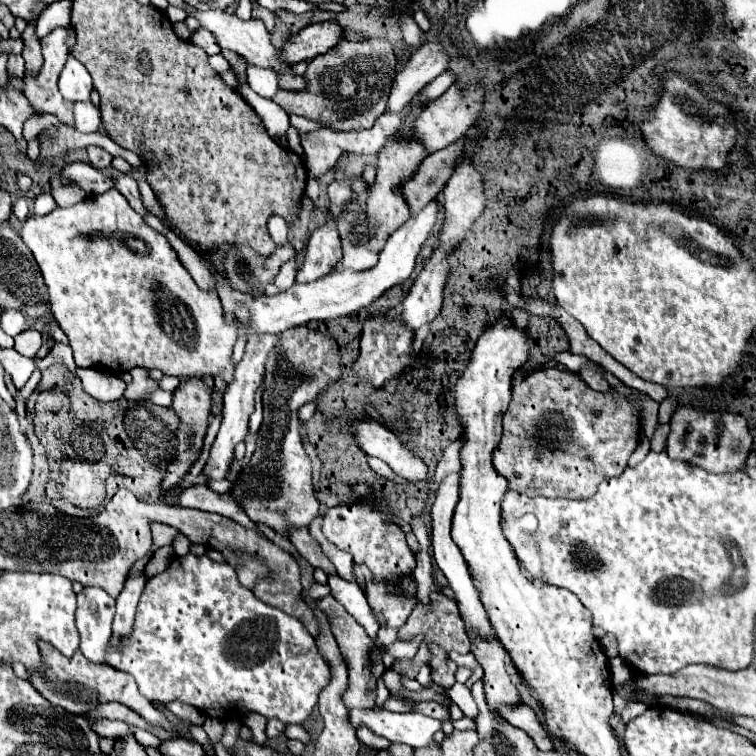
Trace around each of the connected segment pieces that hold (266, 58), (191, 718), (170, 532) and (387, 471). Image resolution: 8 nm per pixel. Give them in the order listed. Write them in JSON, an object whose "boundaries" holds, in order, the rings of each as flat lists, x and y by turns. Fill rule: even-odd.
{"boundaries":[[[184,5,184,7,188,9,188,13,190,13,192,17,196,17,196,19,200,21,200,27,208,29,208,31,216,37,216,43,218,43,220,47,226,47,226,49,236,51,238,55,246,57,250,63,254,63,254,65,258,65,258,67,272,67,272,69,276,69,278,73,282,73,280,79,278,79,278,83,280,83,282,89,296,91,296,89,304,89,304,87,306,87,306,81,304,81,302,75,292,75,292,73,290,73,290,65,278,61,278,49,272,47,270,35,268,35,268,31,266,31,262,19,242,21,242,19,238,19,234,13,230,15,230,13,222,11,222,9,206,9,206,11,200,11,200,9,194,9,194,7,190,7,190,5]],[[172,701,167,703,165,706,178,718,191,722,195,725,204,724,206,720,206,715,202,711,190,705,181,703,180,701]],[[152,523,150,525,152,529,152,541,154,541,154,547,164,547,164,545,170,545,174,535,178,533,178,529,172,529,168,525,162,525,162,523]],[[368,456,368,464,370,467,379,475,383,476,387,480,393,481,397,484,407,484,408,481,401,478,400,476,396,475,386,463,384,463,382,460]]]}

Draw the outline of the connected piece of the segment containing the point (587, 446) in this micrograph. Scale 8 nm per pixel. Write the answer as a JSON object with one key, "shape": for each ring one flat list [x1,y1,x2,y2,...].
{"shape":[[540,369,512,387,512,401,502,419,504,431,500,445,492,453,494,469,508,479,510,489,528,497,566,497,570,493,596,493,606,477,620,475,638,441,638,407,616,391,598,393,590,389,578,373,566,369]]}

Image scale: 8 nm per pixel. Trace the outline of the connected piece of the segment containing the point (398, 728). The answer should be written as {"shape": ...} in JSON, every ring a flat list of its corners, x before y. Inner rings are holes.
{"shape":[[350,711,350,723,352,727,366,725,376,735,386,737,392,743,406,743,410,747,430,747,434,745,434,733,440,729,440,721,432,719,422,713,392,713,392,711],[418,739,424,739,418,741]]}

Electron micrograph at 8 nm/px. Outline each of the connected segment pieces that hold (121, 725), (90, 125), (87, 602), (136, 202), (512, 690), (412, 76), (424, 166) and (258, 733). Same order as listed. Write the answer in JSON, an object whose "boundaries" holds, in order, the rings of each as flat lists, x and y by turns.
{"boundaries":[[[98,719,98,721,90,721,90,724,92,725,92,730,96,731,101,737,121,738,131,732,130,727,123,721]],[[74,103,74,129,80,133,94,133,100,127,100,113,94,103]],[[84,587,82,593,78,593,78,609,76,609,76,627,80,631,80,651,82,655,92,663,106,663,106,649,108,641,112,637,112,619,114,619,114,599,98,587]],[[114,173,112,179,114,179,114,189,118,189,128,199,130,207,142,215,144,213,144,205,140,201,140,193,138,193,136,181,128,173]],[[492,639,490,643,480,643,476,649,472,647,472,653,476,655,478,663,484,669,484,691,490,709,496,711,496,705,516,705,520,703,518,691,514,683,510,681,510,675,506,671,504,659,506,651,498,643,498,639]],[[426,43,418,51,412,53,412,59,408,65,396,75,390,99,388,99,388,111,396,113,406,103,414,99,414,95,428,85,432,79,436,79,448,65,448,53,438,43]],[[464,139,427,156,420,164,416,177,402,187,402,199,410,207,410,215,418,213,422,205,428,205,440,193,454,171,454,163,462,153,462,145]],[[248,713,244,721,244,725,252,731,253,741,263,745,268,739,265,733,267,718,258,713]]]}

